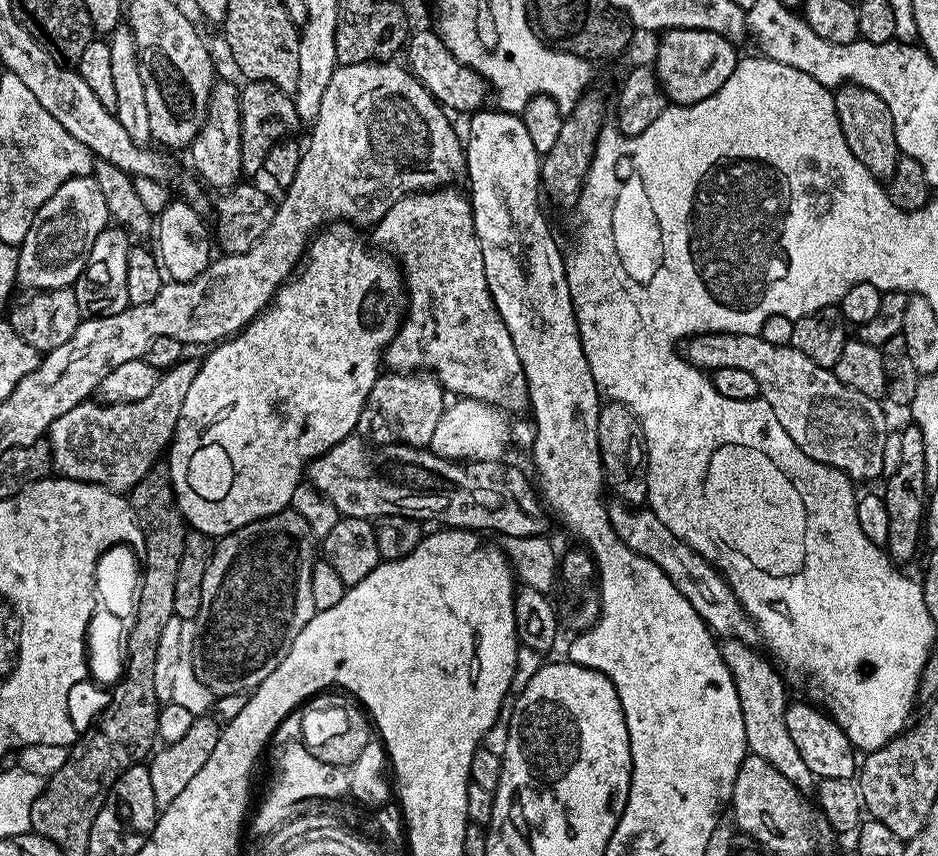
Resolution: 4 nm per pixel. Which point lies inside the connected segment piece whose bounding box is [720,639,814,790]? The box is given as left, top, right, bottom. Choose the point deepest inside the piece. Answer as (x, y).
(761, 694)

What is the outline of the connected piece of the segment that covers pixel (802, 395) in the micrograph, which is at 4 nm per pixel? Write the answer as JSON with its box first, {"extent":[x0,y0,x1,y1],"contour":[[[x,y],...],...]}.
{"extent":[687,332,890,480],"contour":[[[708,332],[704,336],[694,336],[687,341],[687,363],[701,370],[729,368],[730,370],[746,370],[758,382],[759,399],[764,400],[774,410],[778,422],[782,422],[782,430],[790,434],[806,455],[822,462],[826,466],[845,472],[849,480],[876,480],[884,476],[883,458],[885,443],[890,431],[888,420],[884,417],[885,405],[877,397],[867,396],[846,386],[830,368],[818,366],[806,354],[802,354],[791,344],[774,346],[774,342],[766,342],[759,334],[730,334],[729,332]]]}

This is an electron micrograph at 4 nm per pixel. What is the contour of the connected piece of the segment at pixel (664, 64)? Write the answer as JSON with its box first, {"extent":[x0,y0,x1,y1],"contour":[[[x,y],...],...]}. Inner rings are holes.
{"extent":[654,28,738,104],"contour":[[[669,28],[659,37],[659,40],[660,45],[656,48],[654,68],[662,81],[664,95],[672,104],[697,104],[702,102],[713,96],[728,81],[730,74],[734,74],[738,59],[737,45],[724,36],[706,30],[694,30],[693,28]]]}

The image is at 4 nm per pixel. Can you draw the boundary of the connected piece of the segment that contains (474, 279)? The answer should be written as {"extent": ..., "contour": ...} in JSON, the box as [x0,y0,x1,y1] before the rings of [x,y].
{"extent":[371,186,529,413],"contour":[[[445,186],[403,196],[371,229],[371,243],[381,253],[398,261],[406,285],[406,315],[396,337],[384,349],[383,359],[393,372],[416,374],[423,370],[435,376],[445,393],[452,395],[453,392],[453,397],[483,400],[509,413],[520,412],[523,408],[525,411],[529,407],[528,383],[520,366],[518,350],[514,350],[514,342],[510,339],[510,330],[506,330],[506,322],[502,322],[502,314],[498,314],[486,282],[486,266],[474,230],[471,199],[458,189]]]}

